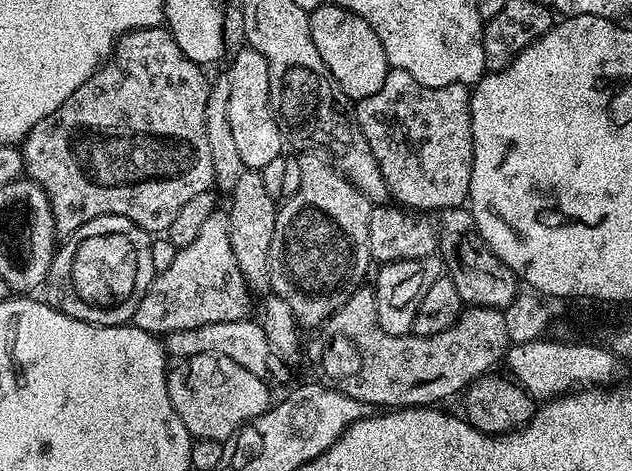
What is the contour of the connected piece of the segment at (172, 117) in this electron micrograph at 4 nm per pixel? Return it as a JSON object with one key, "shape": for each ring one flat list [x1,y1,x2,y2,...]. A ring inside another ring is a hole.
{"shape":[[166,27,138,28,127,32,115,41,115,47,111,55,103,61,98,70,92,74,53,114,49,114,21,142,23,153,23,170,26,179,33,180,44,190,51,203,53,218,55,219,55,231,60,237,71,236,85,222,89,222,98,216,124,216,129,218,137,226,144,228,148,234,166,233,168,226,177,218,181,206,189,202,202,192,212,191,215,175,213,174,213,154,209,154,209,138,205,138,205,102,207,101,207,90,209,87,209,76,207,76,200,65,194,64,189,57,177,46,173,34]]}

